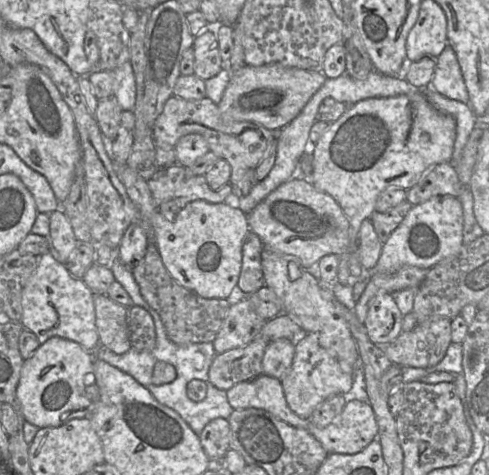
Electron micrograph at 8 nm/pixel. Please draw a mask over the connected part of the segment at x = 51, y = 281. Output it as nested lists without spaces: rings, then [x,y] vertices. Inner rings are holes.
[[[50,249],[38,258],[38,264],[21,292],[21,322],[24,329],[32,332],[40,344],[52,337],[60,337],[80,344],[84,349],[91,351],[100,345],[99,335],[95,324],[93,291],[88,288],[82,279],[73,277],[64,263],[58,261]]]

